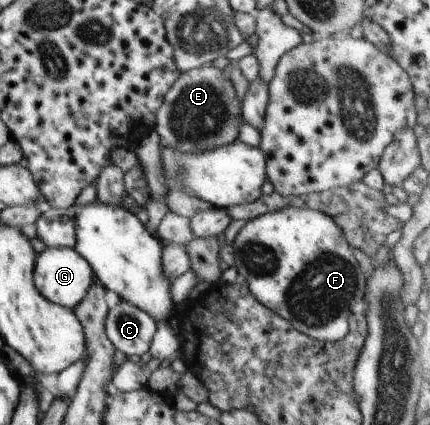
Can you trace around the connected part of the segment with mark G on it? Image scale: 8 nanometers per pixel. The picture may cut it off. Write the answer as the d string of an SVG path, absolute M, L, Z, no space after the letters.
M70 247L46 248L36 258L34 286L47 301L74 310L95 282L90 265Z

